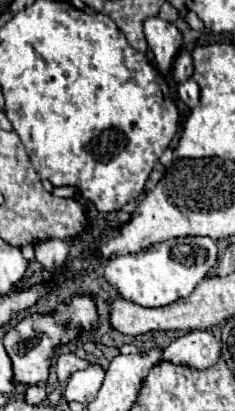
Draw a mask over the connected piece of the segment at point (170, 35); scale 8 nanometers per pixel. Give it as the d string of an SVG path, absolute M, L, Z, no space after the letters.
M149 17L143 25L143 31L151 51L155 53L157 69L163 75L167 75L171 71L171 63L175 61L175 55L179 55L183 45L183 37L179 29L173 23L163 21L161 17Z

